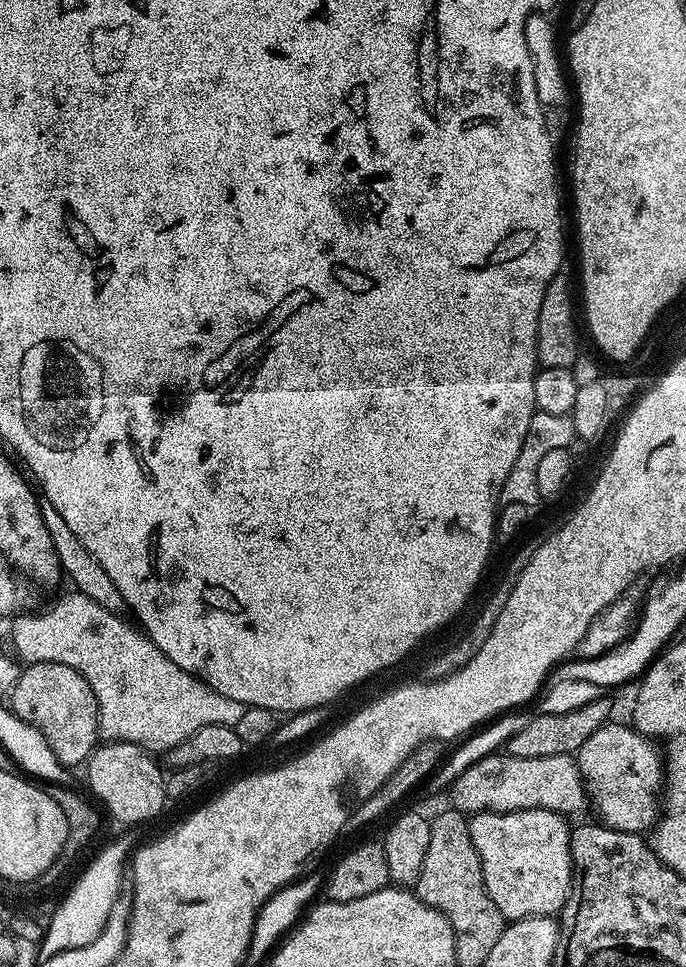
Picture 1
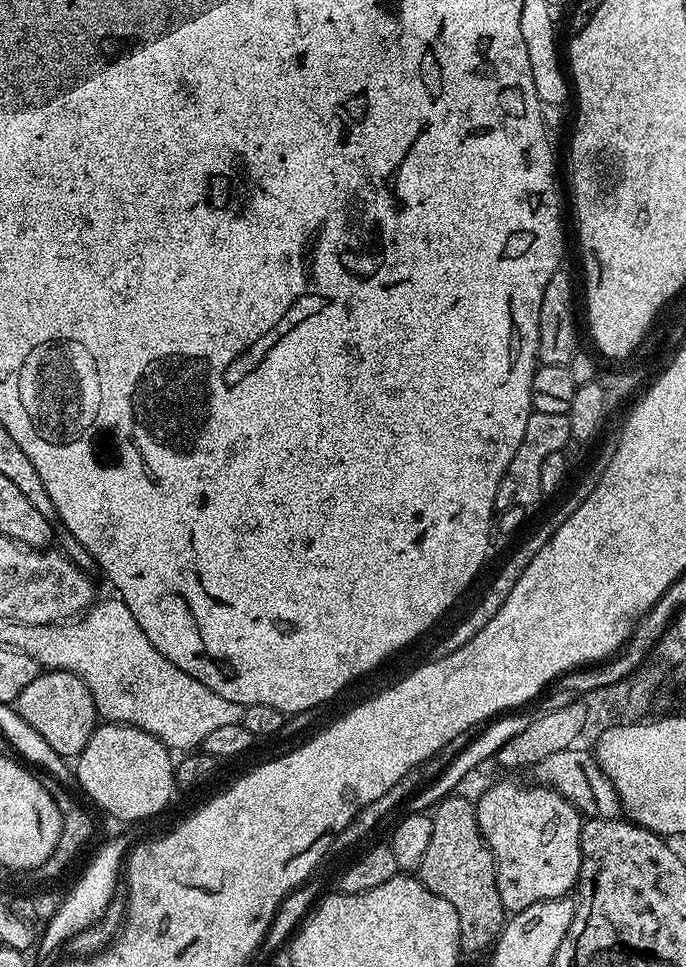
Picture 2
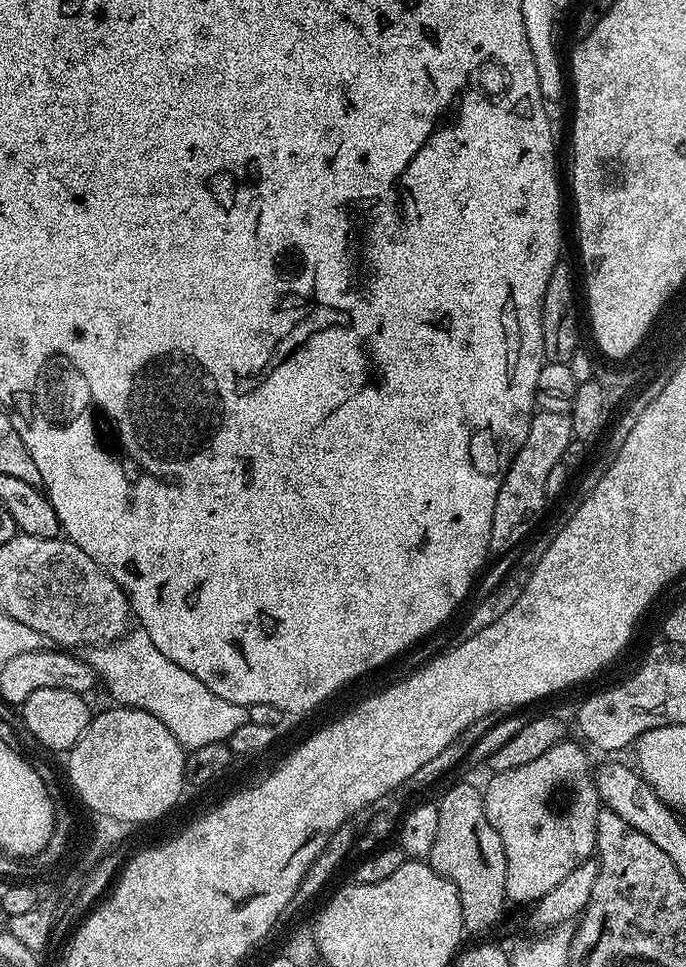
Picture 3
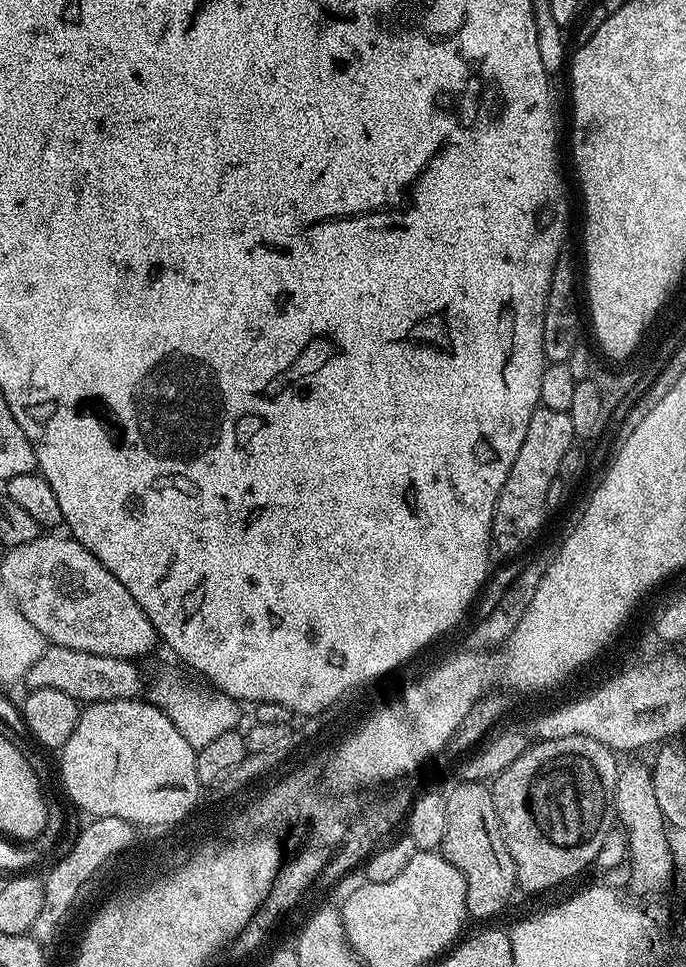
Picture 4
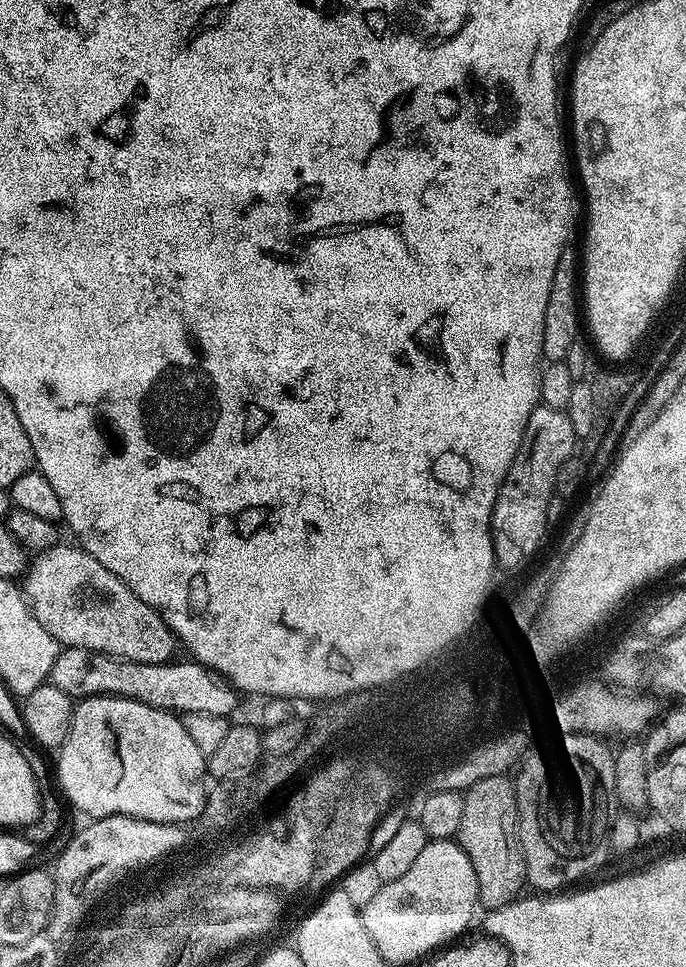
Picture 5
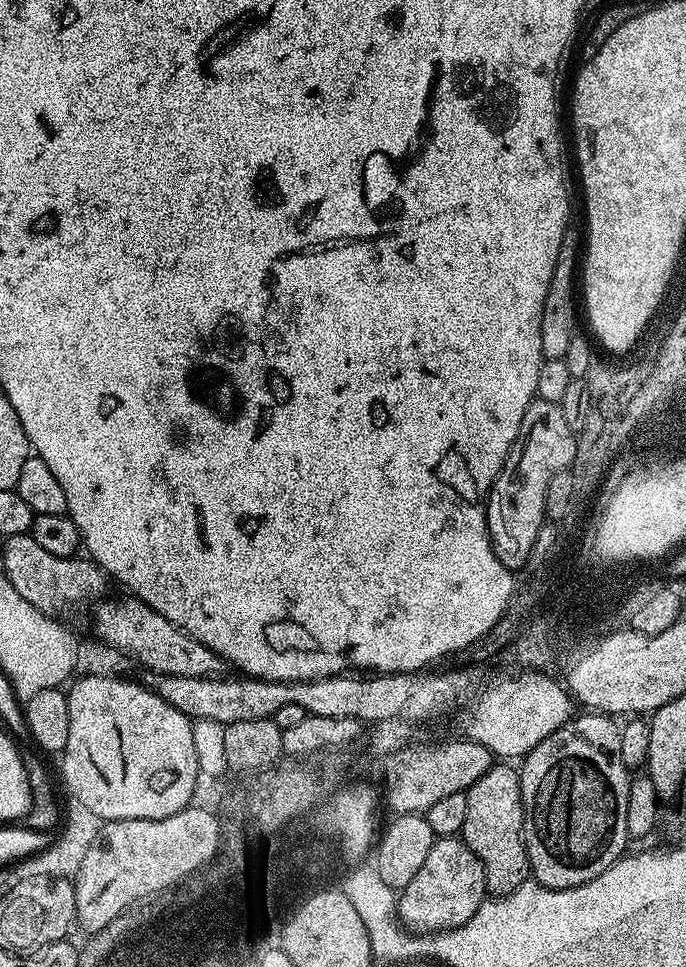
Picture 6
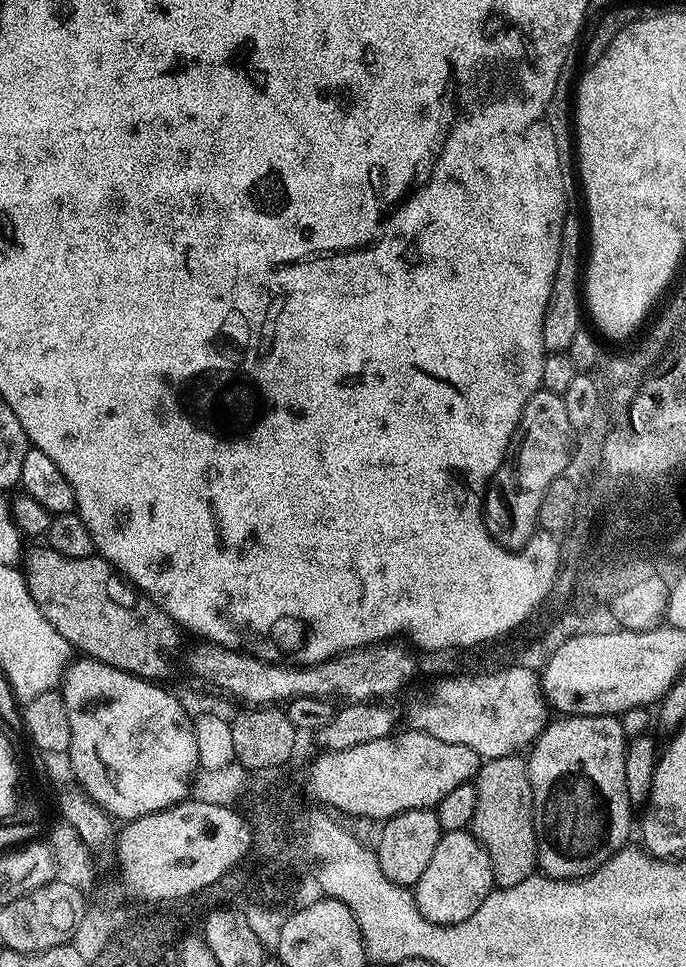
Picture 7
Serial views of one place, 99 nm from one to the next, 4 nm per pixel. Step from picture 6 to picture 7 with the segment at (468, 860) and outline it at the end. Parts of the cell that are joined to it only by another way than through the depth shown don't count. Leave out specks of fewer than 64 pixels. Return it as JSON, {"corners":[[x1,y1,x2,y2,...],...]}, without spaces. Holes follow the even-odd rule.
{"corners":[[471,831,444,832,430,866,422,873,422,878,414,886,416,905,422,915,430,922,457,924,466,922,482,902,494,891,490,854,476,841]]}

